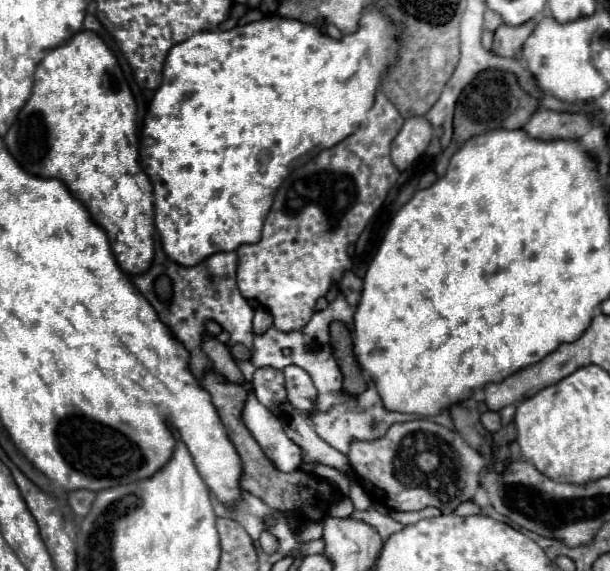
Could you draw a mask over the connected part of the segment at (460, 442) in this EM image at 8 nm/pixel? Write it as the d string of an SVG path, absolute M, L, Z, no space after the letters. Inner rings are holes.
M415 419L409 423L395 423L387 435L375 441L355 441L349 451L351 467L357 475L359 485L377 505L387 505L393 511L419 511L423 507L455 509L459 503L469 501L479 491L479 477L485 469L485 461L479 451L469 447L461 435L451 429L445 429L427 419Z

